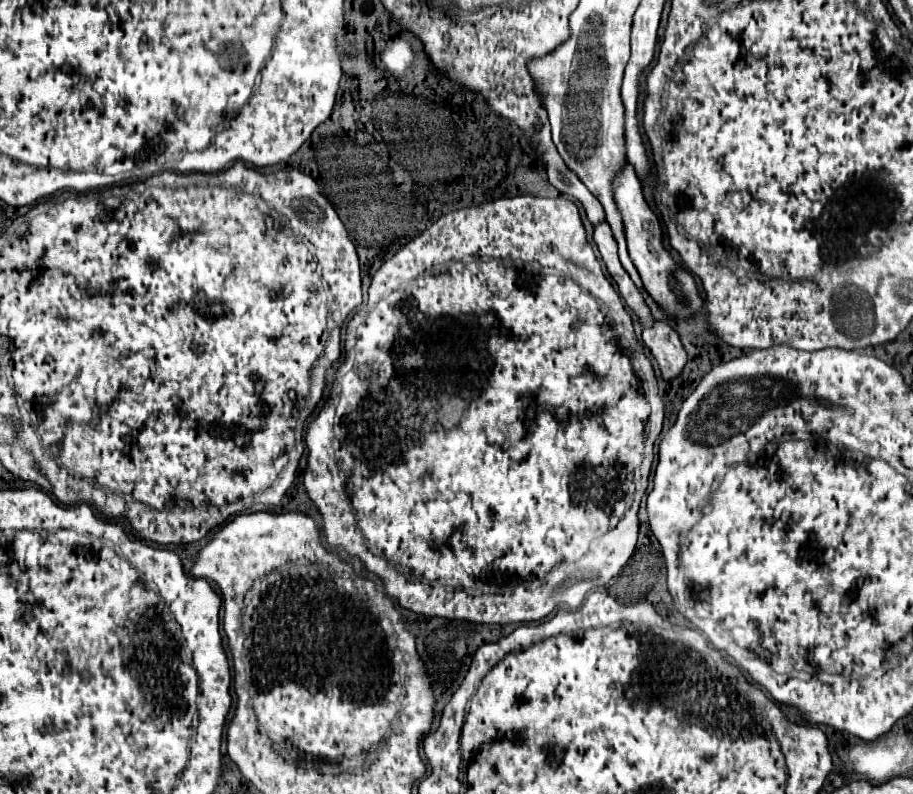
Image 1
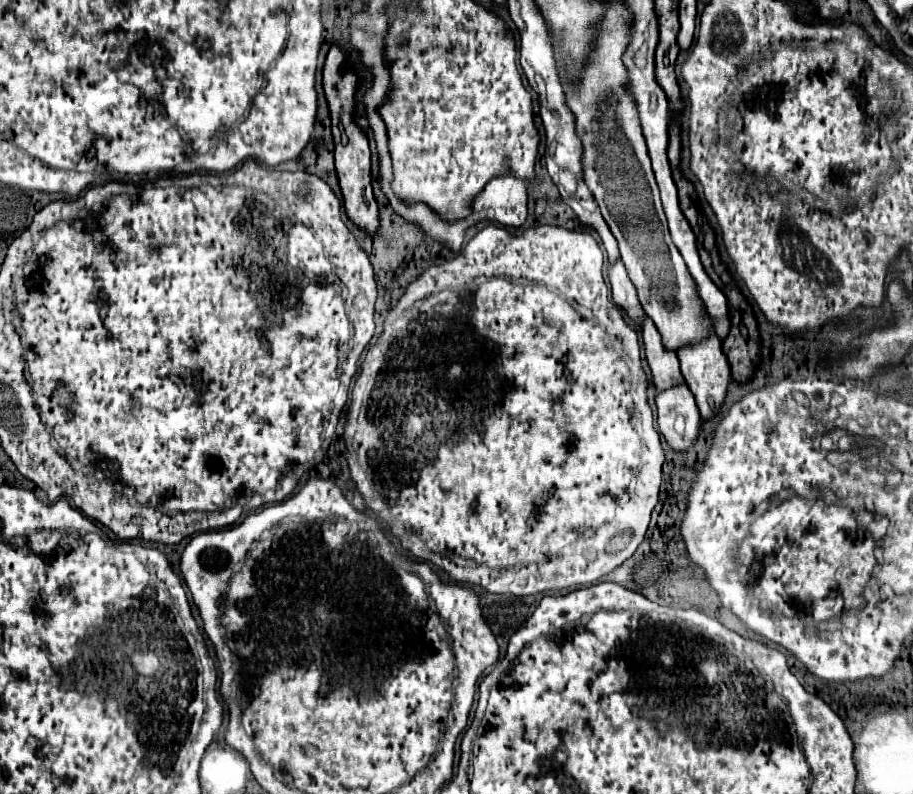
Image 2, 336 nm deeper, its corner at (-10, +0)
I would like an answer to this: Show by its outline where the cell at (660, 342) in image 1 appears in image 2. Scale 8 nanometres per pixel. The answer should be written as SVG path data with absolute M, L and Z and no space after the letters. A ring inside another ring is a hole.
M675 383L655 397L661 435L675 451L687 451L699 433L699 407L687 383Z

